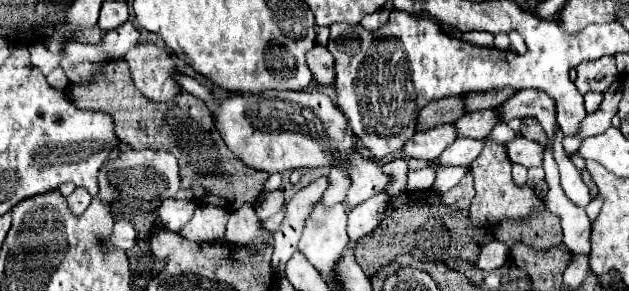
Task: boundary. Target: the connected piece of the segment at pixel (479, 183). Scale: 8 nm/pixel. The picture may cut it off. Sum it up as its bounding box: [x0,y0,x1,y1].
[469,140,543,228]

